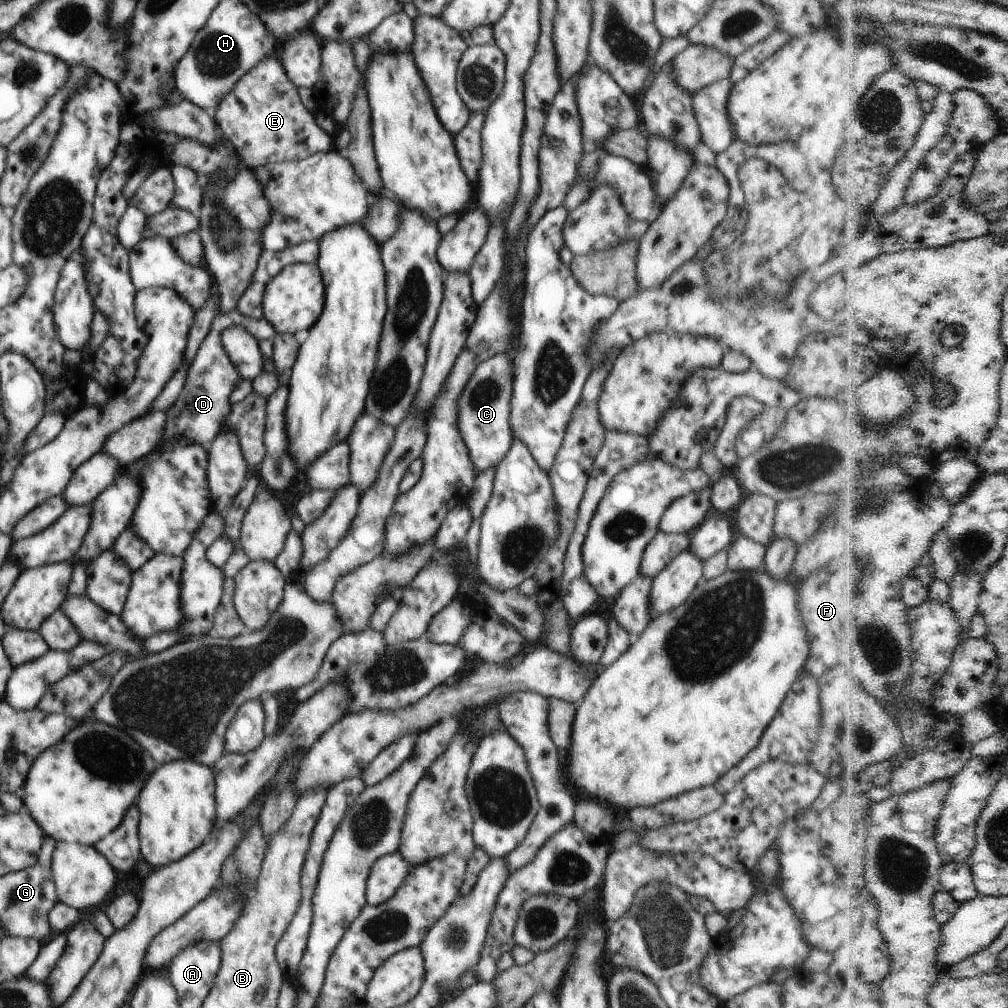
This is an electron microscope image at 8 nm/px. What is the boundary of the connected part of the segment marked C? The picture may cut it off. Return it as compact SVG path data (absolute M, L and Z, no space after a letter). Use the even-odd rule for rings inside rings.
M500 353L482 362L468 382L459 405L459 432L470 450L470 459L478 472L482 472L504 460L512 448L510 430L510 404L513 392L513 362L511 356Z

